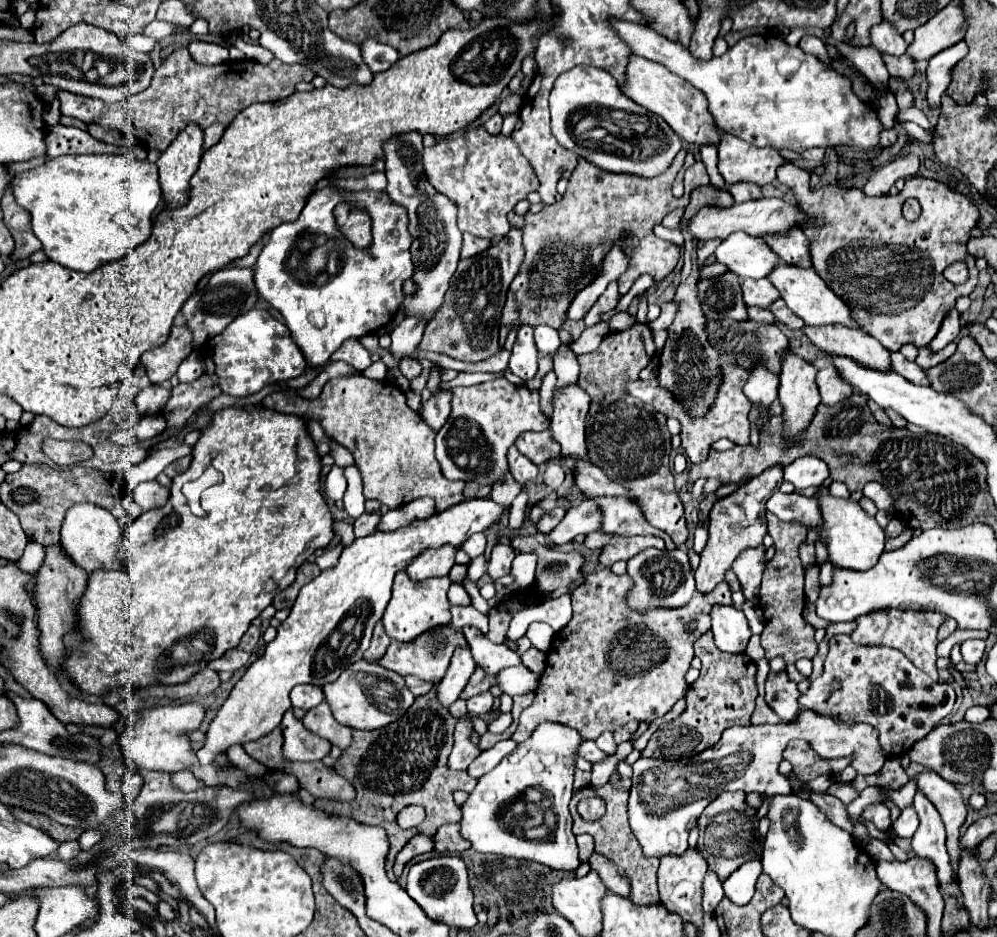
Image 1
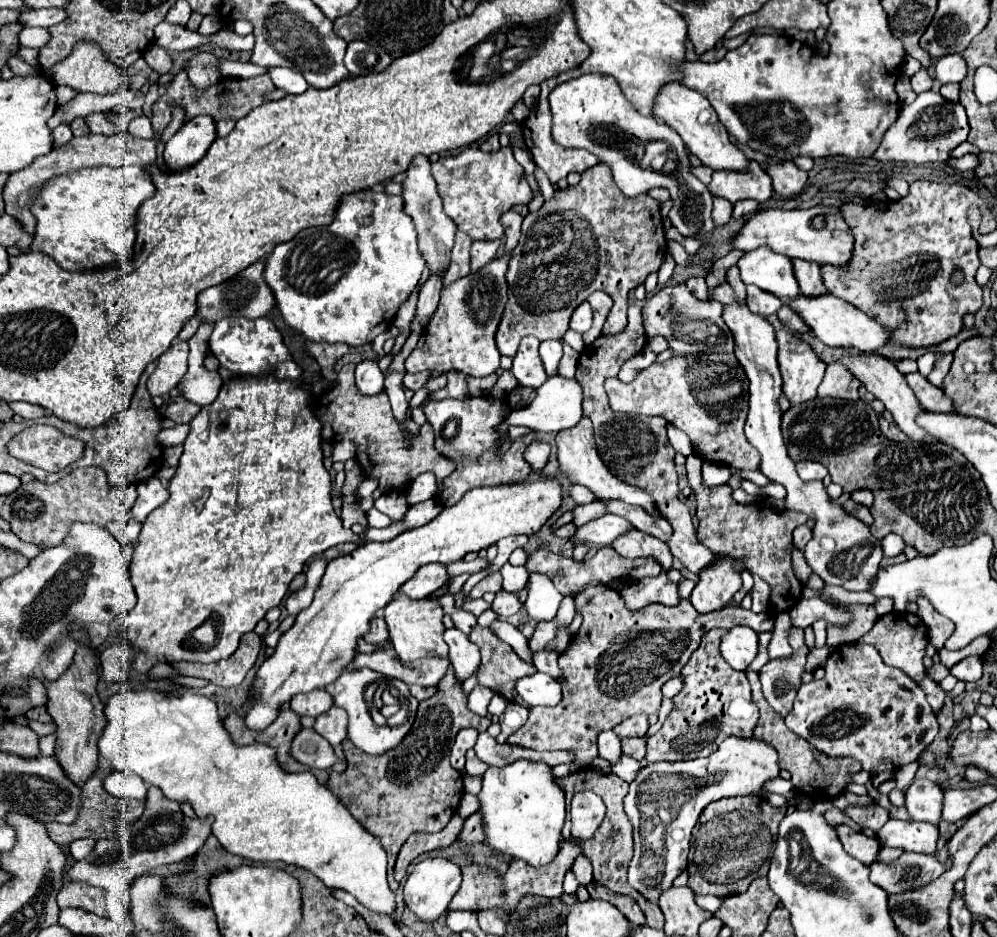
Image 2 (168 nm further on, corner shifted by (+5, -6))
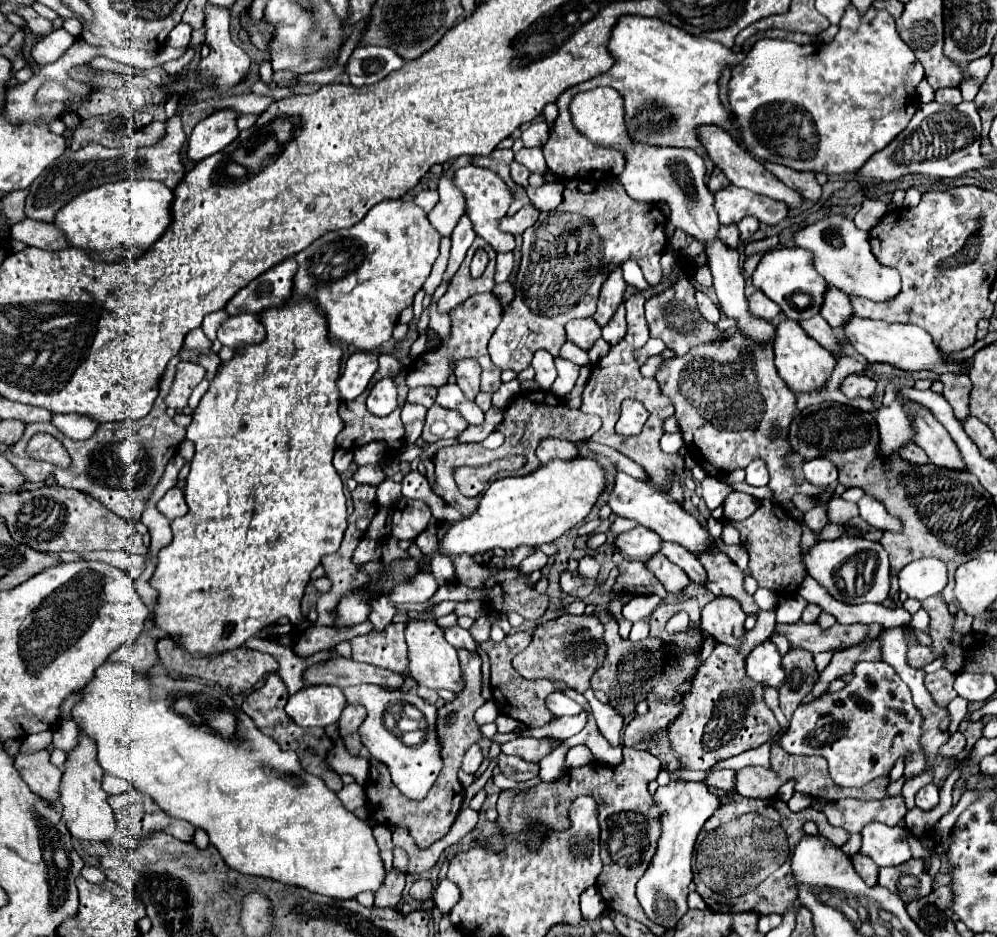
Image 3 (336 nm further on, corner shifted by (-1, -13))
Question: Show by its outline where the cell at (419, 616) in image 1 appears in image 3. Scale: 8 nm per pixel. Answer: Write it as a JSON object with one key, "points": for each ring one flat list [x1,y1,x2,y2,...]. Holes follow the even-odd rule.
{"points":[[410,620,406,626,406,642,408,642,408,658,410,658,410,676,414,676,418,684,434,690,446,688,446,690,452,690,454,694,462,692,464,678,458,664,456,648,444,640,444,632,442,628,436,626,436,622]]}

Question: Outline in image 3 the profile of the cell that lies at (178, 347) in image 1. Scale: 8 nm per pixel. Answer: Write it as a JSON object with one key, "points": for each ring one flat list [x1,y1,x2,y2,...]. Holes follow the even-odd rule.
{"points":[[180,362,174,384,172,384,172,390,170,390,168,398,166,398,166,404,170,408,174,408,174,410,186,408,192,390,204,380,204,376,206,376,206,370,200,364]]}

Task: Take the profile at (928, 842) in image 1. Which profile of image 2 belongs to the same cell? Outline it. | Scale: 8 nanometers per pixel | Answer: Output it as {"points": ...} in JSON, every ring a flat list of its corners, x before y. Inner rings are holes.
{"points":[[914,779,906,789,906,811,914,821,926,821,938,827,940,803,942,789,930,779]]}

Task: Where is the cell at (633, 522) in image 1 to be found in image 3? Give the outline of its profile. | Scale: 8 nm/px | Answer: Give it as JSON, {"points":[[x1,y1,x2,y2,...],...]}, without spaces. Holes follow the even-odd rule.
{"points":[[654,554,652,560,646,562,646,566,656,574,656,578,662,582,662,586,668,592,680,594,690,584,690,578,686,578,686,572,682,572,676,564,672,564,664,554]]}

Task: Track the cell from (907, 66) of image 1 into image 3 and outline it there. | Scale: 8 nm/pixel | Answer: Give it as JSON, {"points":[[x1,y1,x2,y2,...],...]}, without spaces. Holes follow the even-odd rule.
{"points":[[942,88,942,90,938,90,936,92,936,102,948,102,948,104,960,104,960,102,964,102,962,100,962,94,960,94,960,90,958,88]]}

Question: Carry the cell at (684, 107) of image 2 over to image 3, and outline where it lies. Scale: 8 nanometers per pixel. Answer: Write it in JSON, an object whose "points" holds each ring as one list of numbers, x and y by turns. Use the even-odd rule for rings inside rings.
{"points":[[704,126,702,128,702,144,706,148,706,152,710,154,710,158,714,160,714,164,728,176,728,180,738,186,738,188,746,188,754,194,762,194,768,196,772,200,784,202,788,208,800,208,804,204,804,198,800,194,796,194,796,190,788,188,784,182,780,182,774,174,770,174,762,162,758,158,754,158,752,154,748,154,744,148,738,146,738,142,732,140,730,134,724,134,724,130,720,130,718,126]]}

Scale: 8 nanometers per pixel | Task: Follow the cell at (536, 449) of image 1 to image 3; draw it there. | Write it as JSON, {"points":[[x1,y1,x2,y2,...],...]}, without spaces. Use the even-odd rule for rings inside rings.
{"points":[[546,438,538,444,536,456,540,460,540,464,548,464,550,458,574,458,578,456,578,448,576,444,568,442,568,440,558,440,558,438]]}

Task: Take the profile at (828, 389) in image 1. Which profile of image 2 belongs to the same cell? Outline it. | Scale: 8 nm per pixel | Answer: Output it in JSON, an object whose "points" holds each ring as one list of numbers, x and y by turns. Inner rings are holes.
{"points":[[840,363,826,367,826,375,818,387,818,397,834,399,858,399,860,381]]}

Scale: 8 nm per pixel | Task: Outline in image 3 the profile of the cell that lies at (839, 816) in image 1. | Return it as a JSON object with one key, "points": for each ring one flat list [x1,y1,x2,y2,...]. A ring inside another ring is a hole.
{"points":[[854,854,852,856,852,866,854,870,860,874,860,878,866,882,866,886,876,886,878,884,878,866,874,866,874,862,862,854]]}

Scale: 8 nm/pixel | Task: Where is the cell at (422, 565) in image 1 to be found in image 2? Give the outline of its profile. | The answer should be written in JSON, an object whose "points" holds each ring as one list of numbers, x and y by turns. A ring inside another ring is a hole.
{"points":[[430,563,430,565,420,567,420,571,416,571,416,575,408,579,408,583,404,583,404,587,400,589,412,599,422,599,438,591,446,581,448,581,446,565]]}

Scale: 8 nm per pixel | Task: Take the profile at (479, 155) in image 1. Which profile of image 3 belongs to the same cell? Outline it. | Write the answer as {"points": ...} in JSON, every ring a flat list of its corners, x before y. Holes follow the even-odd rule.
{"points":[[464,166,460,170,456,170,454,174,454,182,456,186,464,192,466,198,466,214,472,220,474,232,484,238,496,252,512,252,516,248,514,236,508,232,502,232,498,226,498,220,502,220,506,216,506,210,510,208,514,194,512,190,504,184,502,178,498,178,498,174,494,174,488,168,478,168,478,166]]}

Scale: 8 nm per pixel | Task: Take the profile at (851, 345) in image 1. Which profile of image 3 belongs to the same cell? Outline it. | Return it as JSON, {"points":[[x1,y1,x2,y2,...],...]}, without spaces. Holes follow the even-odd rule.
{"points":[[910,402,910,408,914,408,916,412,912,418,916,430,914,442,920,448,924,448,932,464,946,470,966,470,966,462,962,462,962,454,958,454,958,446,954,444,946,428,934,418,934,414,916,402]]}

